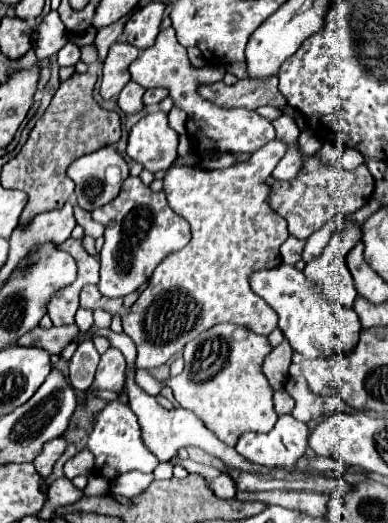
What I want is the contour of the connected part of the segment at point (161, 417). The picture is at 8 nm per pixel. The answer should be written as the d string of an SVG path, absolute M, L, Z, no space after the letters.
M100 329L100 331L94 333L94 337L96 337L96 335L108 337L110 343L112 343L116 349L120 349L122 355L126 357L126 383L124 383L124 391L126 391L126 395L128 395L128 399L130 399L130 409L138 415L140 427L142 427L142 431L144 431L144 443L148 445L148 449L150 449L160 461L170 461L170 457L172 457L178 449L194 445L194 447L200 447L200 449L204 449L206 453L218 457L218 459L220 459L226 467L230 467L230 469L240 469L240 471L246 471L246 473L268 473L268 471L286 471L286 473L288 473L286 467L256 467L254 463L248 463L248 459L244 459L242 455L238 455L238 451L236 451L234 447L228 447L228 445L220 443L220 439L216 439L216 435L212 435L212 431L208 431L208 429L204 427L204 423L202 423L194 413L190 413L190 411L186 411L186 409L182 409L182 407L176 407L176 409L172 409L172 411L160 407L160 405L156 403L156 399L150 397L148 393L144 393L144 391L136 385L136 381L134 381L134 373L136 373L136 367L134 367L136 347L134 347L132 339L130 339L128 335L124 335L124 333L120 333L120 335L118 335L118 333L112 333L110 329Z

